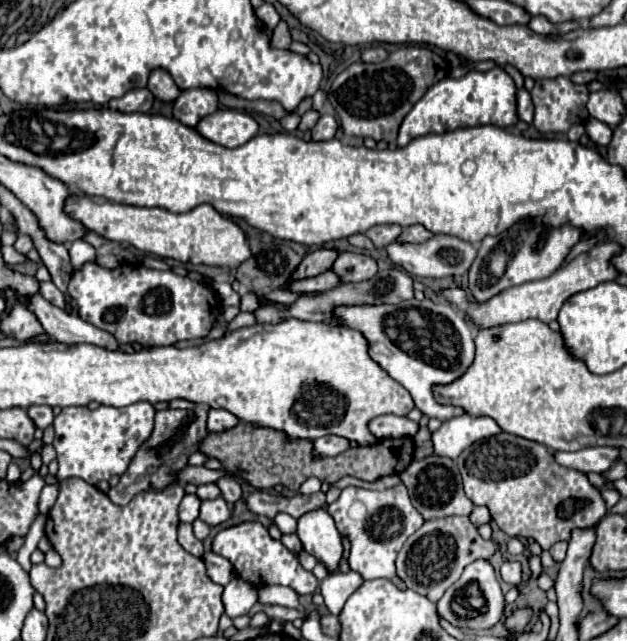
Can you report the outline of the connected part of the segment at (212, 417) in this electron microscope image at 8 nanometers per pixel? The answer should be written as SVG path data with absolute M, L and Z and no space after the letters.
M209 410L209 420L207 420L207 428L209 432L225 432L231 430L239 424L239 420L227 412L227 410Z

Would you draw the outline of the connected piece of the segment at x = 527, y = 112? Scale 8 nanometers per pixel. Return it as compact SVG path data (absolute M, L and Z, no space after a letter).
M525 88L517 90L517 114L523 122L533 122L533 102Z

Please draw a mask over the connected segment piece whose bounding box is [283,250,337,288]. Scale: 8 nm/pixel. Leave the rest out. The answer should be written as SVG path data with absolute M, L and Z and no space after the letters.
M313 250L309 252L303 262L295 268L295 272L291 274L291 278L287 280L287 284L283 288L287 288L291 282L295 280L303 280L303 278L313 278L313 276L319 276L321 272L329 270L331 264L335 262L335 256L337 252L335 250Z

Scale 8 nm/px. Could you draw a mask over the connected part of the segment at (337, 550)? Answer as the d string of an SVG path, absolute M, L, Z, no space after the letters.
M323 508L307 512L307 516L301 516L297 524L297 536L303 542L305 552L315 556L329 574L337 572L343 560L343 544L329 512Z

